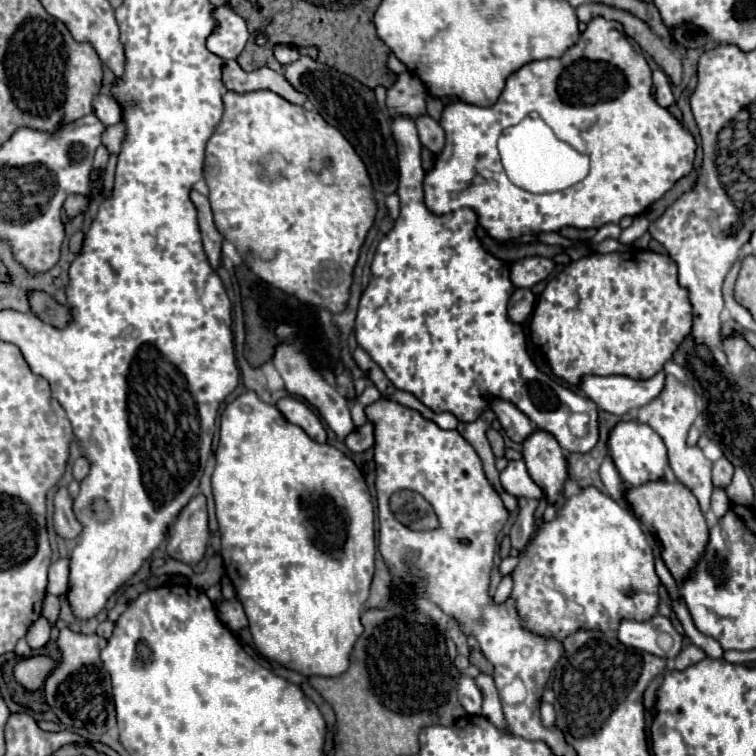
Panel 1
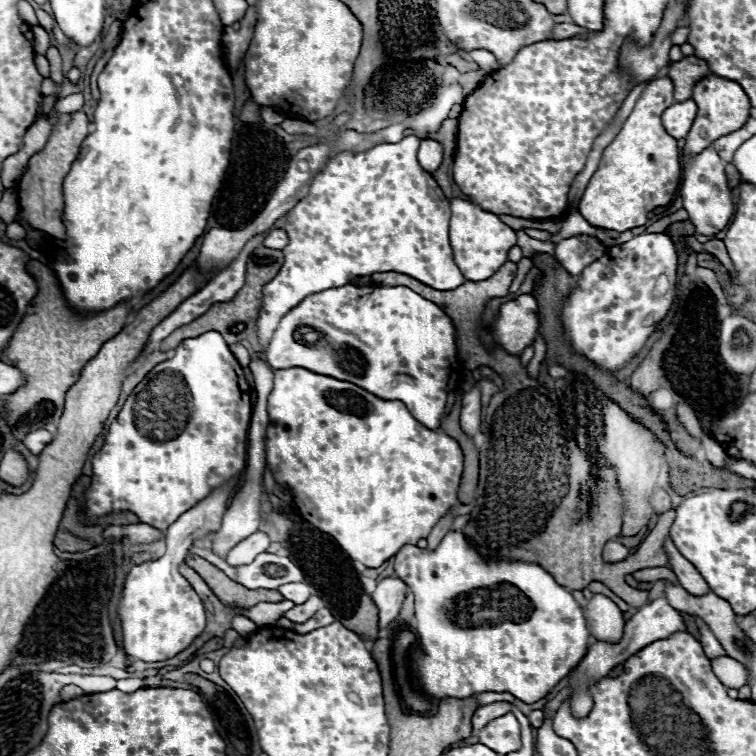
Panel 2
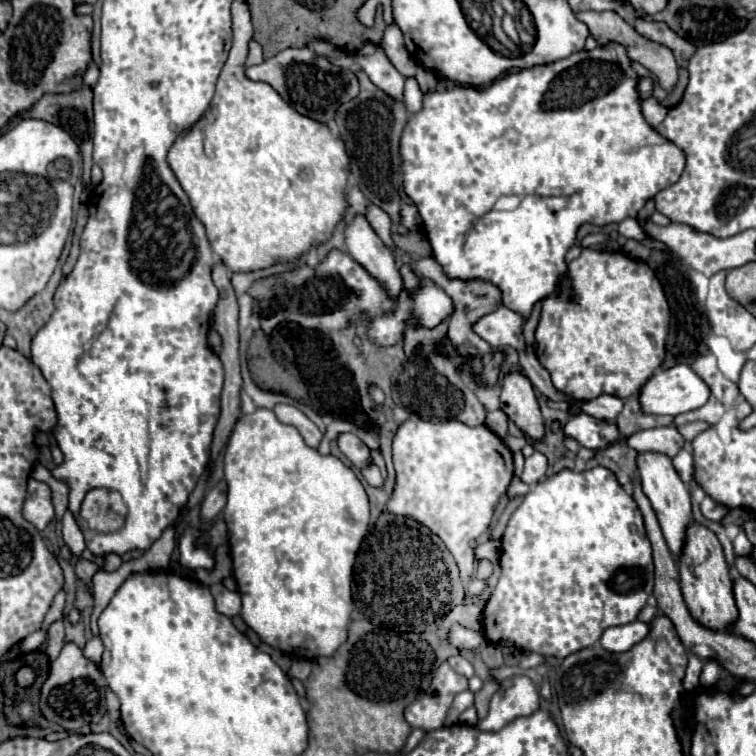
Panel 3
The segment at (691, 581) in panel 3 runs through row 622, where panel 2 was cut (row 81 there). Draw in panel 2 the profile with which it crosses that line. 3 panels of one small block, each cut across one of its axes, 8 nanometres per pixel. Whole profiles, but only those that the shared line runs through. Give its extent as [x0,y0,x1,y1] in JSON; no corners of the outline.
[684,76,750,154]

